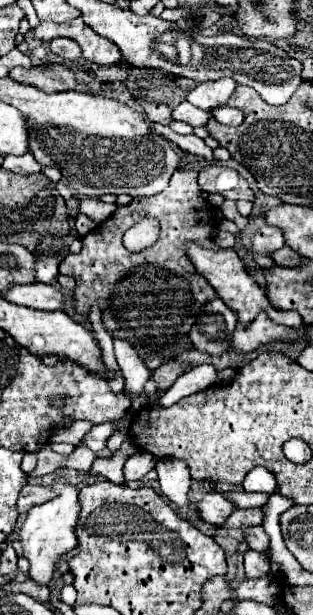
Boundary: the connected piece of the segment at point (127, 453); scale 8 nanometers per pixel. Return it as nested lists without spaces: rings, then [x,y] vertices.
[[[126,436],[122,448],[120,448],[118,452],[114,452],[112,458],[106,458],[104,464],[94,464],[90,472],[96,474],[96,476],[104,476],[104,478],[108,478],[108,480],[114,482],[114,484],[124,484],[122,466],[124,466],[124,462],[126,462],[136,450],[138,450],[138,448],[136,448],[136,444],[132,442],[132,438]]]

